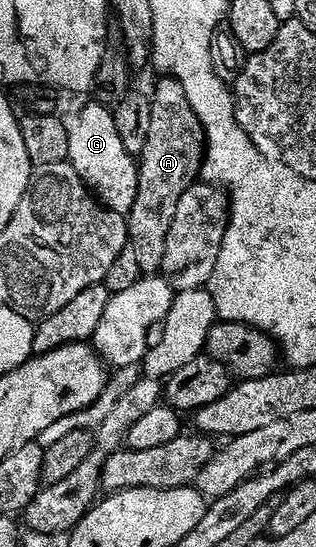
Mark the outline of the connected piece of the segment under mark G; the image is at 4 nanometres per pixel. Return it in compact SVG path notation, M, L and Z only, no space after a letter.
M98 103L90 104L80 111L79 118L75 122L73 120L70 122L69 128L71 134L69 135L69 155L67 156L67 161L77 171L77 175L81 175L81 179L87 182L88 189L108 209L115 213L130 214L139 191L138 160L133 155L129 155L129 151L125 151L125 147L121 143L121 135L117 131L114 112L106 105Z

